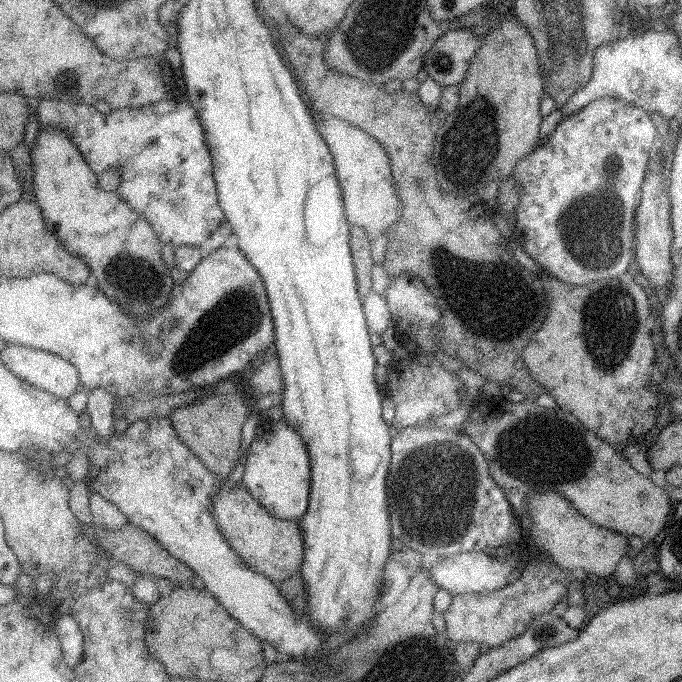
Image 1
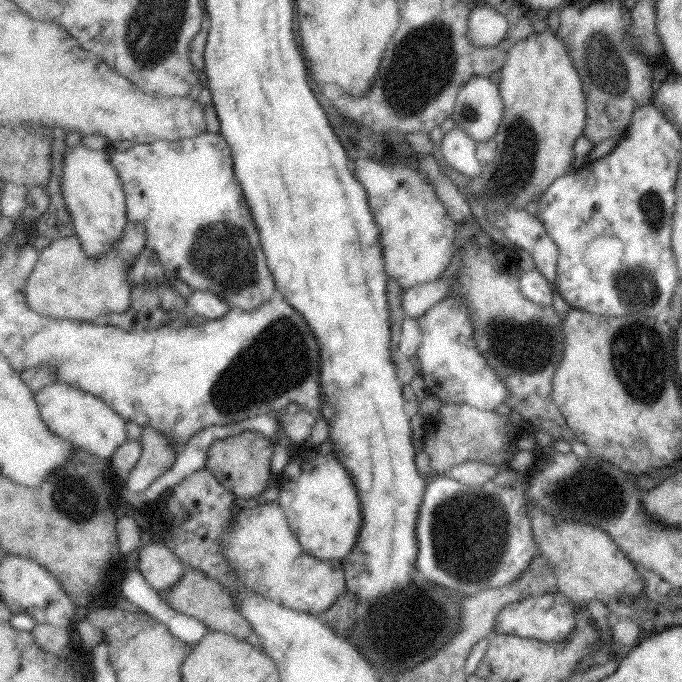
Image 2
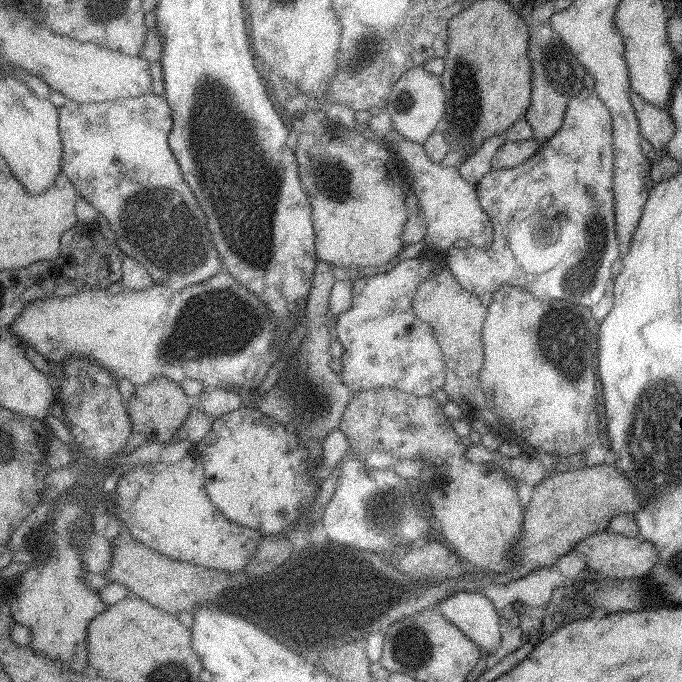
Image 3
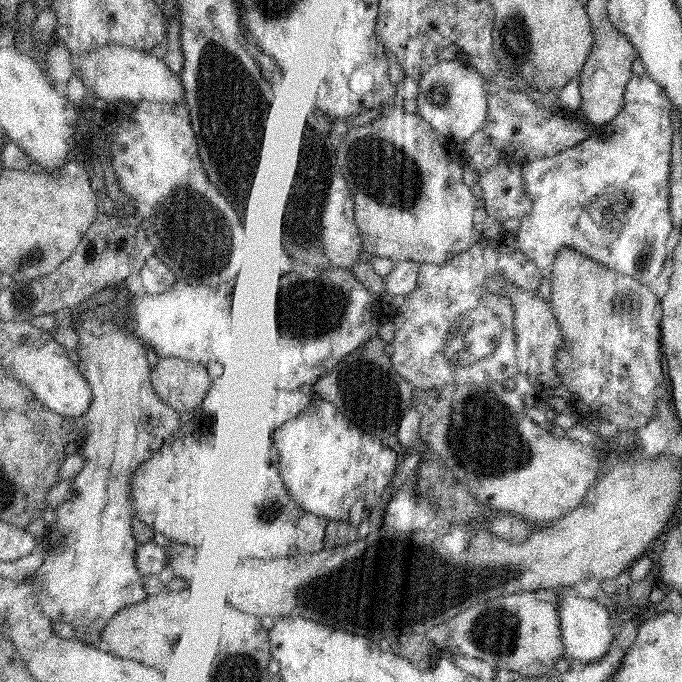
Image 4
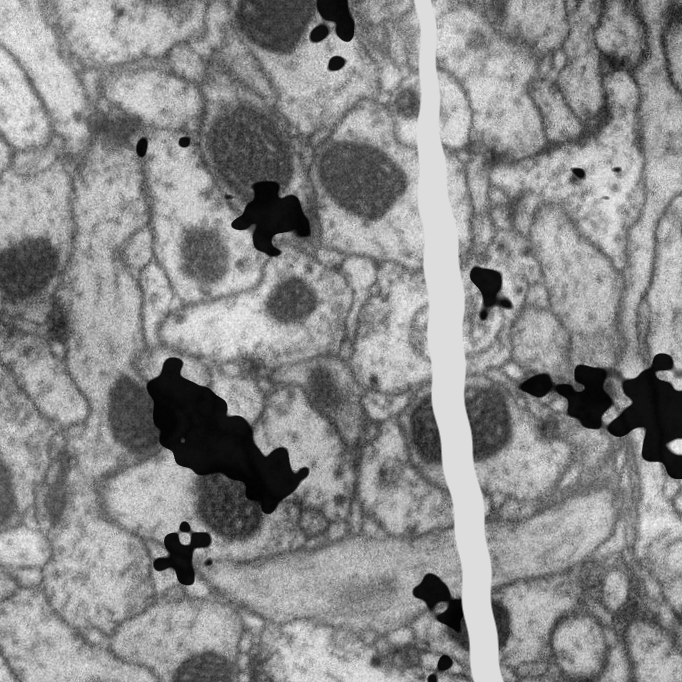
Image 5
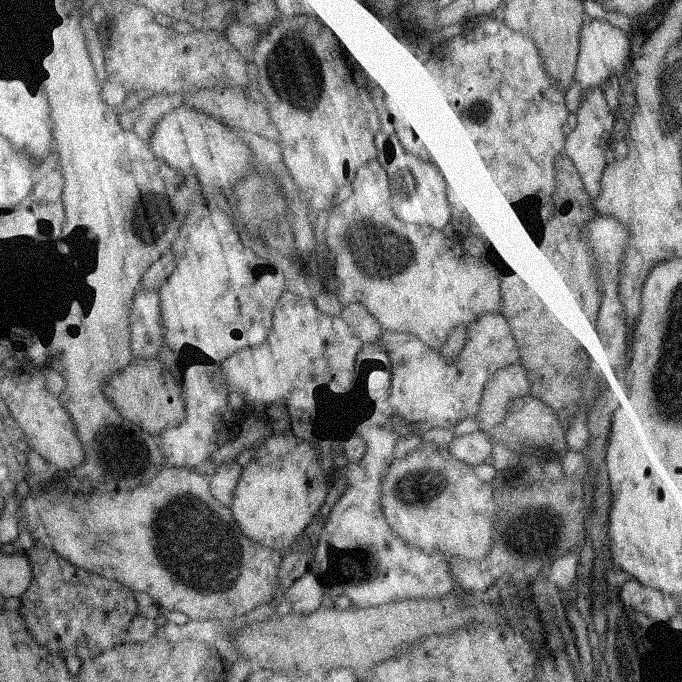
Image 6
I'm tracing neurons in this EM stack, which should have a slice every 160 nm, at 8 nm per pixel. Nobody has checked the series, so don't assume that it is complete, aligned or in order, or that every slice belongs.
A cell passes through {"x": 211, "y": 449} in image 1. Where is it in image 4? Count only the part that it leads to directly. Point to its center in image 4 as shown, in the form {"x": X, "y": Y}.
{"x": 186, "y": 385}

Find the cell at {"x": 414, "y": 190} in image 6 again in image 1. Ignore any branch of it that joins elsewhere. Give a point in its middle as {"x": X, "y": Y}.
{"x": 449, "y": 62}

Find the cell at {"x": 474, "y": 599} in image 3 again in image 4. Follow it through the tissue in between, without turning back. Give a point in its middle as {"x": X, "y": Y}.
{"x": 585, "y": 622}

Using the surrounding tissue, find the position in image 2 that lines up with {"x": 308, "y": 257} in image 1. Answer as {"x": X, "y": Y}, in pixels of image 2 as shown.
{"x": 343, "y": 299}

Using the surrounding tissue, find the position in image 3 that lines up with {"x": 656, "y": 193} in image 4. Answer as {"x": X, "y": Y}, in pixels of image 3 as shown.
{"x": 597, "y": 218}

